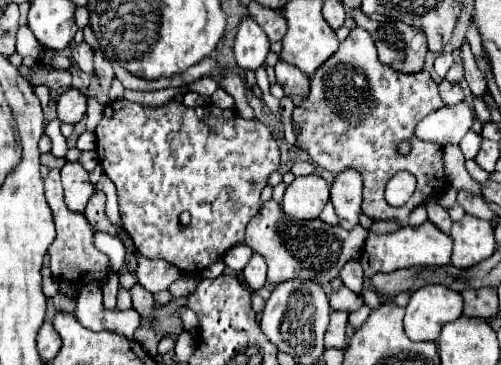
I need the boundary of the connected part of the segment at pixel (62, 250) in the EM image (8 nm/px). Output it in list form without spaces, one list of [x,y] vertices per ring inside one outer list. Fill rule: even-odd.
[[[54,168],[50,170],[48,178],[44,178],[44,188],[46,188],[46,202],[52,210],[54,216],[54,226],[56,226],[56,240],[50,244],[48,254],[50,254],[50,270],[54,278],[66,280],[74,286],[82,286],[88,282],[98,282],[102,284],[106,274],[110,272],[110,262],[108,256],[102,254],[94,244],[92,244],[92,226],[82,214],[74,214],[66,208],[64,204],[64,190],[60,184],[60,170]]]

